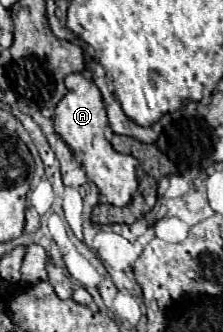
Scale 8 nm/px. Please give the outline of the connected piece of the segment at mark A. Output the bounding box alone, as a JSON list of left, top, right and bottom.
[54,74,138,206]

